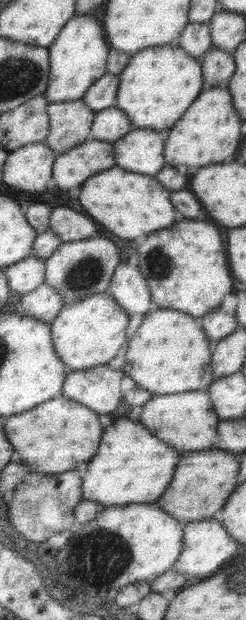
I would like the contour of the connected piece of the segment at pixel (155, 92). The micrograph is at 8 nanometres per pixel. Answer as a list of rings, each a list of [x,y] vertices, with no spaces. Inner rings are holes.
[[[175,43],[133,53],[119,76],[115,106],[129,117],[133,128],[163,133],[183,116],[204,85],[200,59],[193,58]]]

